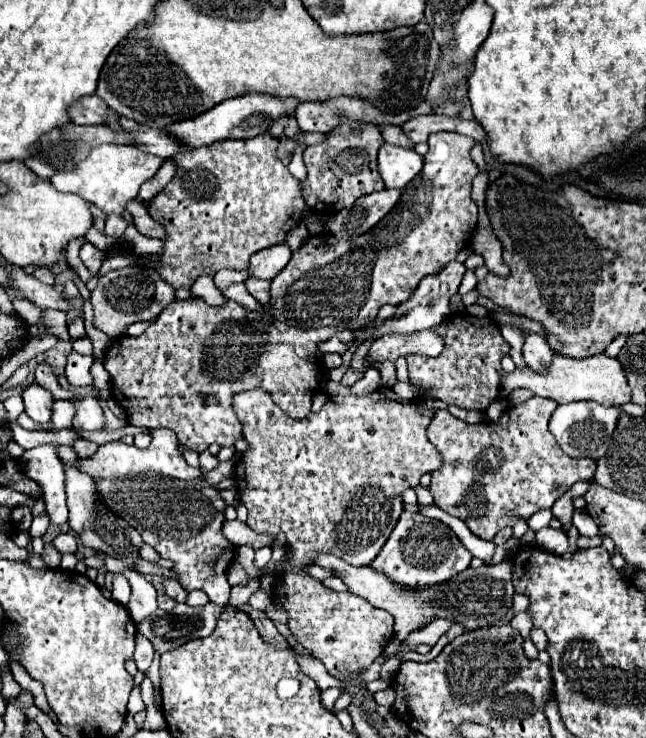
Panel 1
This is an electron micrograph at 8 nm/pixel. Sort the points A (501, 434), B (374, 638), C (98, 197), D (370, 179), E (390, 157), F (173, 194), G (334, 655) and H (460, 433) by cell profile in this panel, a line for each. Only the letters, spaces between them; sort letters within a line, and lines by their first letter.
A H
B G
C
D
E
F

